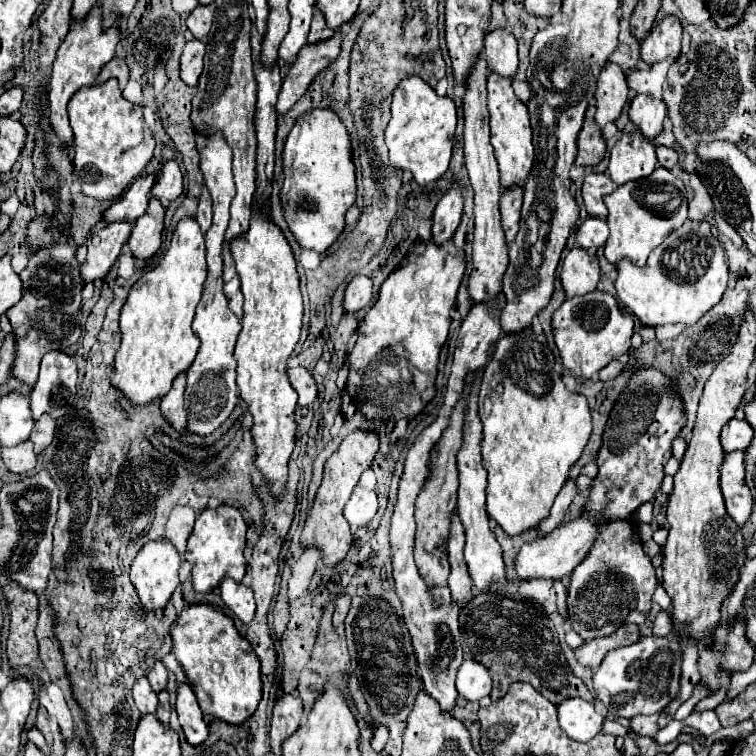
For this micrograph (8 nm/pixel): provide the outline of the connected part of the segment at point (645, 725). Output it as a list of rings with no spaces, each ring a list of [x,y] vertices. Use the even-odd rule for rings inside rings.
[[[649,714],[649,716],[635,716],[635,718],[629,718],[629,726],[633,728],[635,734],[639,736],[655,736],[657,734],[657,720],[659,720],[659,714]]]

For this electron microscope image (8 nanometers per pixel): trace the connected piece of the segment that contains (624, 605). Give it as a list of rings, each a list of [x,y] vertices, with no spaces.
[[[629,520],[609,522],[595,540],[589,556],[573,572],[567,592],[569,624],[583,640],[603,638],[623,624],[643,624],[651,610],[655,584],[655,568],[643,552],[637,526]]]

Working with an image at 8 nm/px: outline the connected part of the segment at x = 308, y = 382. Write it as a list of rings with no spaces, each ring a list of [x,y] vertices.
[[[303,366],[287,368],[287,374],[289,374],[291,386],[299,394],[299,402],[297,404],[299,406],[307,406],[307,404],[315,402],[315,398],[317,398],[317,384],[315,384],[313,376]]]

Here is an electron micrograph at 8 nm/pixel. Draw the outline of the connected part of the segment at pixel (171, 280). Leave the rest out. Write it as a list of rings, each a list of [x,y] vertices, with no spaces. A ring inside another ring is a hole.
[[[183,218],[171,238],[171,246],[157,268],[143,274],[131,288],[127,302],[121,308],[119,328],[121,328],[121,346],[115,354],[115,376],[111,386],[117,388],[133,406],[149,406],[155,400],[161,400],[167,390],[171,390],[173,380],[187,372],[195,354],[199,352],[199,338],[191,330],[195,308],[201,300],[205,284],[205,246],[203,232],[195,218]]]

